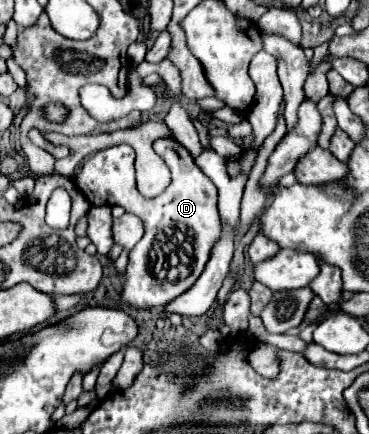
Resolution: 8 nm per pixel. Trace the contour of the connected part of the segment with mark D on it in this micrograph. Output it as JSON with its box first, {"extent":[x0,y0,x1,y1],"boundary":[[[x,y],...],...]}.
{"extent":[76,138,220,310],"boundary":[[[158,138],[154,142],[156,154],[172,172],[170,186],[156,198],[144,198],[136,188],[134,150],[126,144],[96,152],[84,162],[82,172],[76,174],[76,186],[94,206],[122,206],[144,222],[144,238],[130,250],[124,272],[120,300],[136,310],[162,310],[176,296],[184,294],[202,274],[210,250],[220,238],[220,218],[216,206],[216,186],[194,164],[190,152],[172,138]]]}

